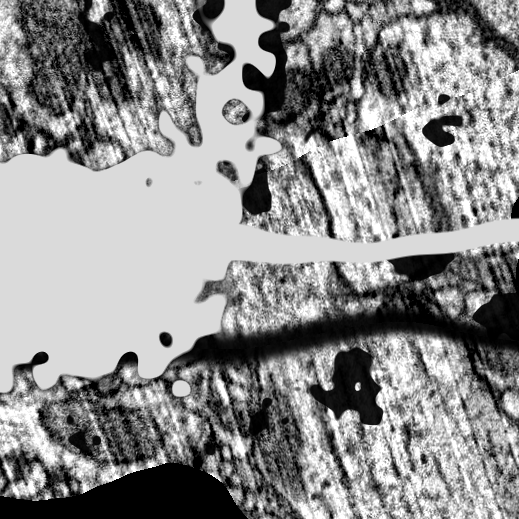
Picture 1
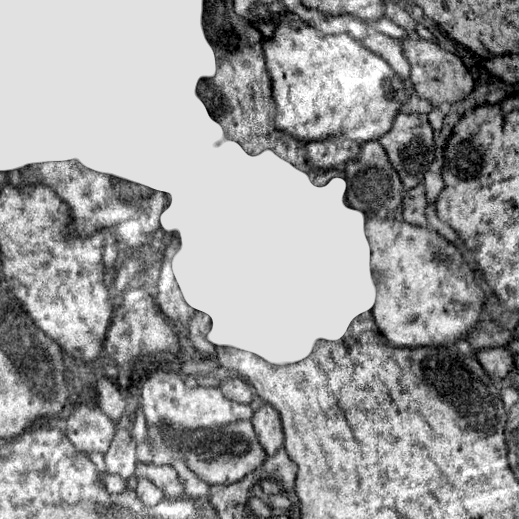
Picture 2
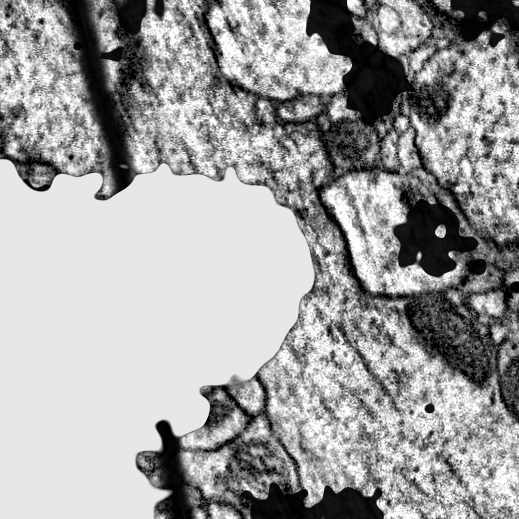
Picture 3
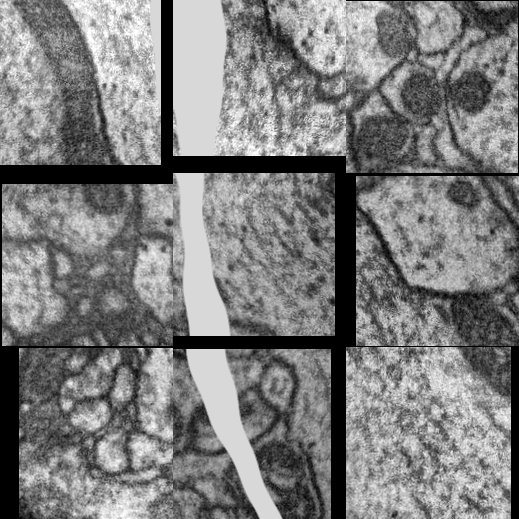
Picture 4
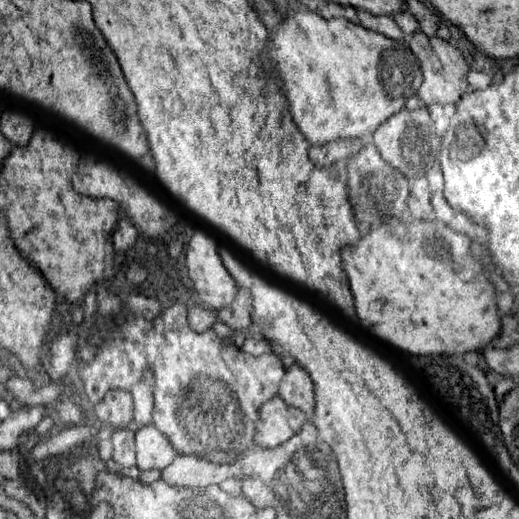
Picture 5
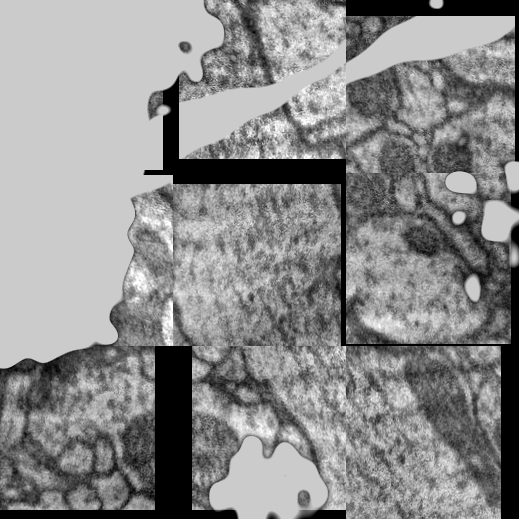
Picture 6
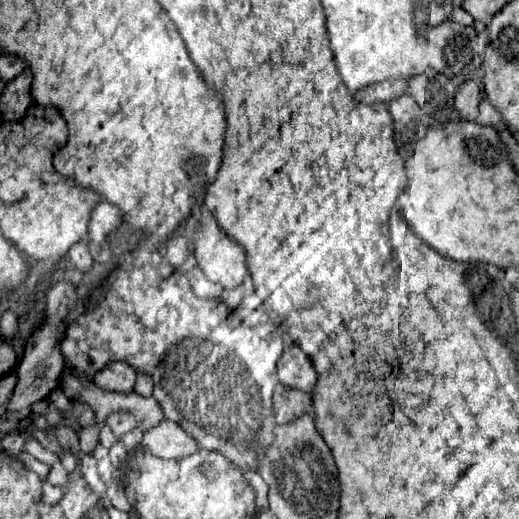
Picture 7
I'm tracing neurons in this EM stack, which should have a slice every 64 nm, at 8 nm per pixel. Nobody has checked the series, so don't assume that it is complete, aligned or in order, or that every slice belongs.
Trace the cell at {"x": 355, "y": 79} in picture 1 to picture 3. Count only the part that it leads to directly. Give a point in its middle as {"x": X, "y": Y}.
{"x": 407, "y": 154}

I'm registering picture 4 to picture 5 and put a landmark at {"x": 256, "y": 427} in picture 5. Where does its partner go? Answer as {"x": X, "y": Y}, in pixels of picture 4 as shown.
{"x": 206, "y": 430}

